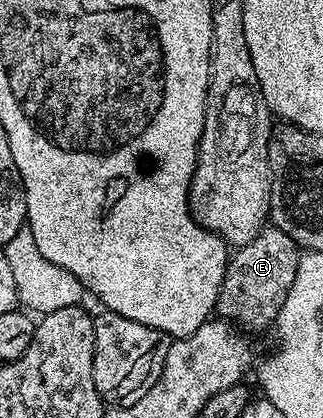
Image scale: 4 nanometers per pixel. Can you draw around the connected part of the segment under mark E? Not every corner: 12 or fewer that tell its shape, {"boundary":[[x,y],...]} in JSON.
{"boundary":[[273,225],[229,256],[217,314],[273,328],[296,281],[296,241]]}

